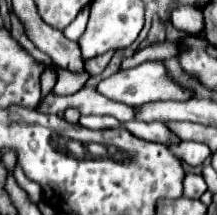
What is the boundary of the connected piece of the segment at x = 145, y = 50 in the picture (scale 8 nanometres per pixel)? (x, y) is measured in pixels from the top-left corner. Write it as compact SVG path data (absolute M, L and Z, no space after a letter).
M164 41L164 43L158 43L158 45L150 45L150 47L142 47L142 49L136 49L136 53L132 57L126 57L122 59L120 63L120 69L126 71L126 69L132 69L132 67L138 67L140 63L148 61L148 59L172 59L176 57L180 51L178 47L172 43L172 41Z

